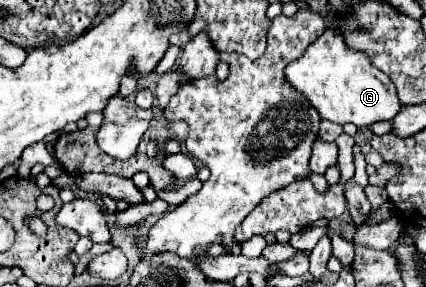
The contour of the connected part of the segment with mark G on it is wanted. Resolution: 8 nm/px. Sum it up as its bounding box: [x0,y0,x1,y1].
[285,29,401,129]

